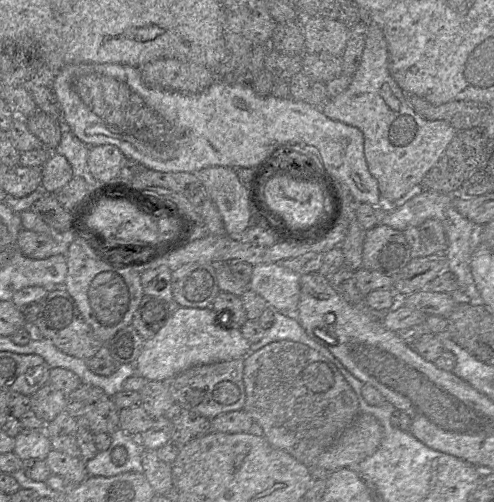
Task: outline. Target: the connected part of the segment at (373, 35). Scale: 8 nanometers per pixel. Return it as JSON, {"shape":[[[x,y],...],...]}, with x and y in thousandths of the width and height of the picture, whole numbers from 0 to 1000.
{"shape":[[[747,32],[747,48],[739,58],[711,58],[713,62],[733,62],[739,70],[739,94],[733,110],[731,125],[723,137],[723,141],[711,151],[711,165],[706,173],[688,189],[664,195],[664,199],[650,211],[654,225],[680,241],[692,243],[696,247],[721,253],[731,259],[737,271],[737,307],[739,317],[745,329],[747,343],[751,349],[763,359],[767,382],[775,396],[775,400],[783,406],[798,406],[810,404],[814,396],[824,390],[832,388],[850,375],[852,363],[858,353],[866,347],[866,343],[879,333],[879,329],[887,323],[899,301],[903,299],[905,291],[917,277],[919,269],[923,267],[923,257],[913,251],[907,243],[897,239],[866,239],[856,235],[848,227],[840,223],[840,219],[832,213],[826,203],[826,187],[806,169],[806,165],[794,153],[787,135],[785,135],[785,98],[783,98],[783,84],[777,74],[777,68],[771,56],[749,42]]]}

